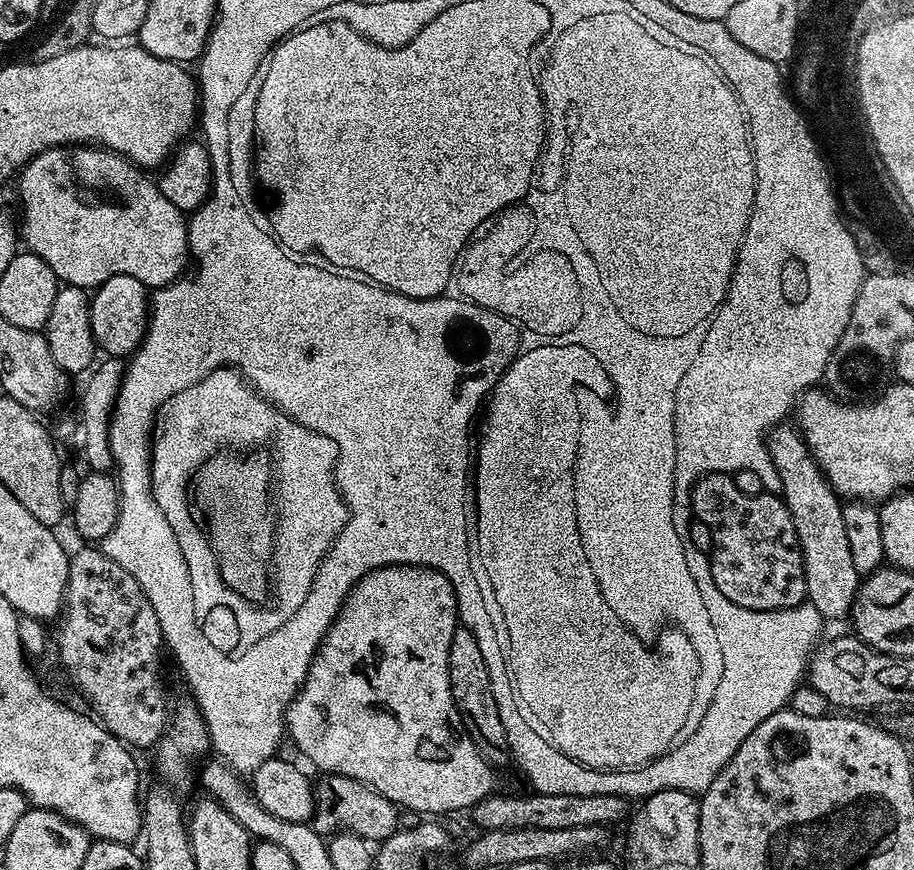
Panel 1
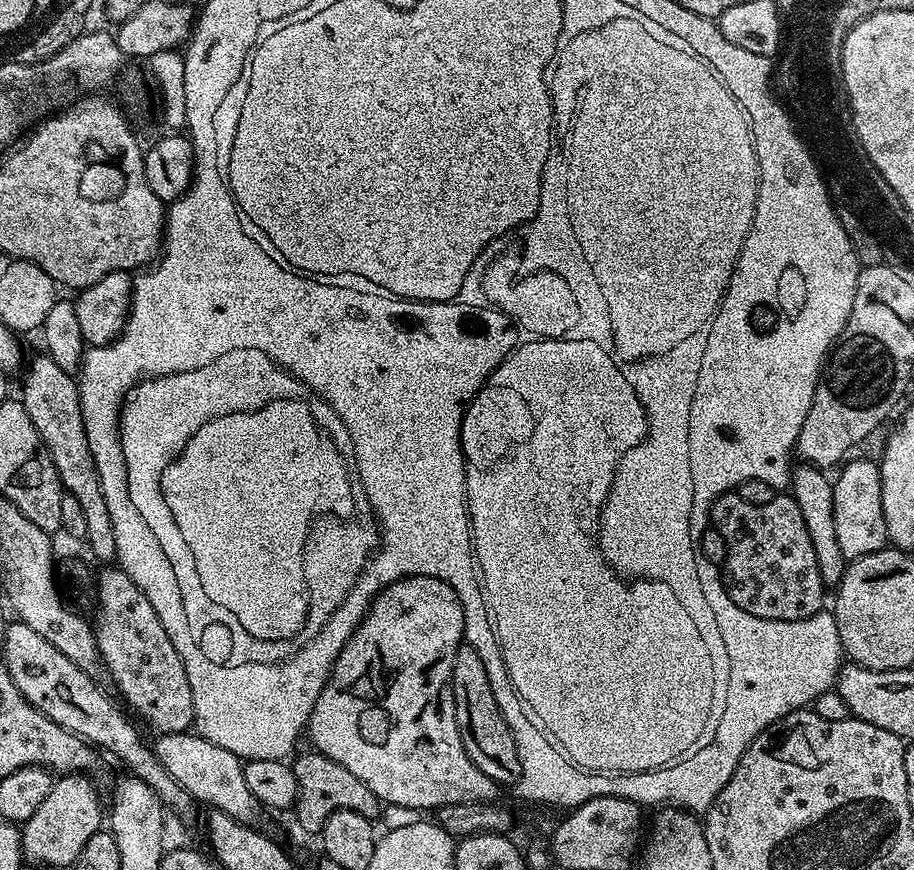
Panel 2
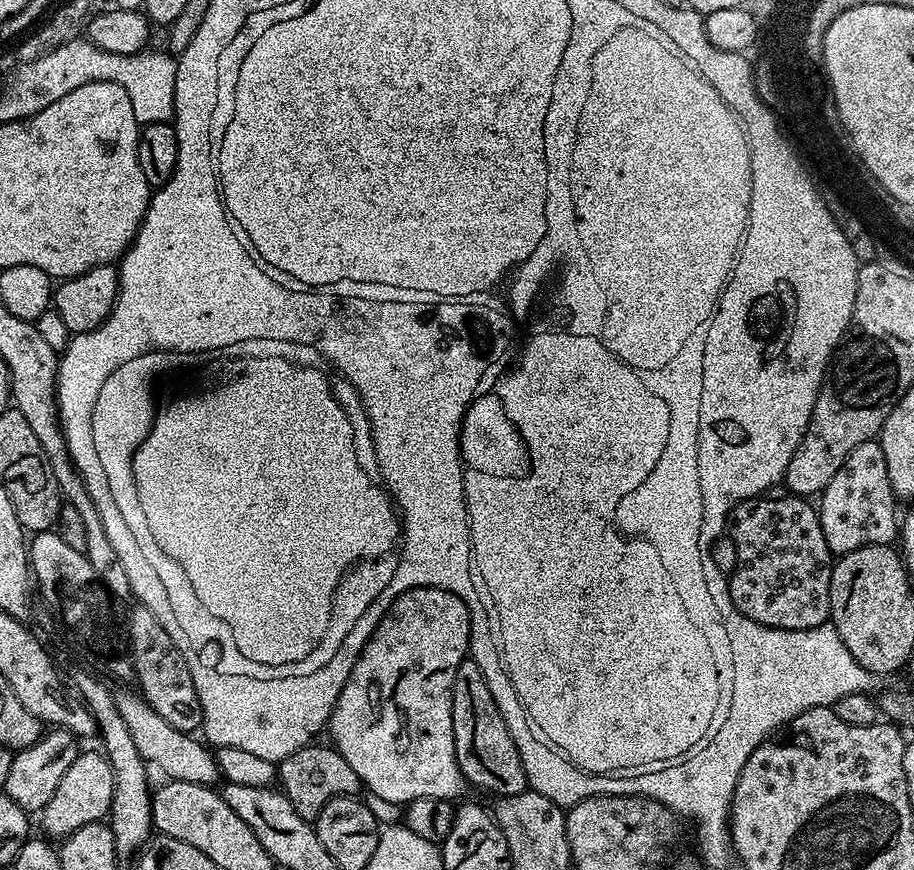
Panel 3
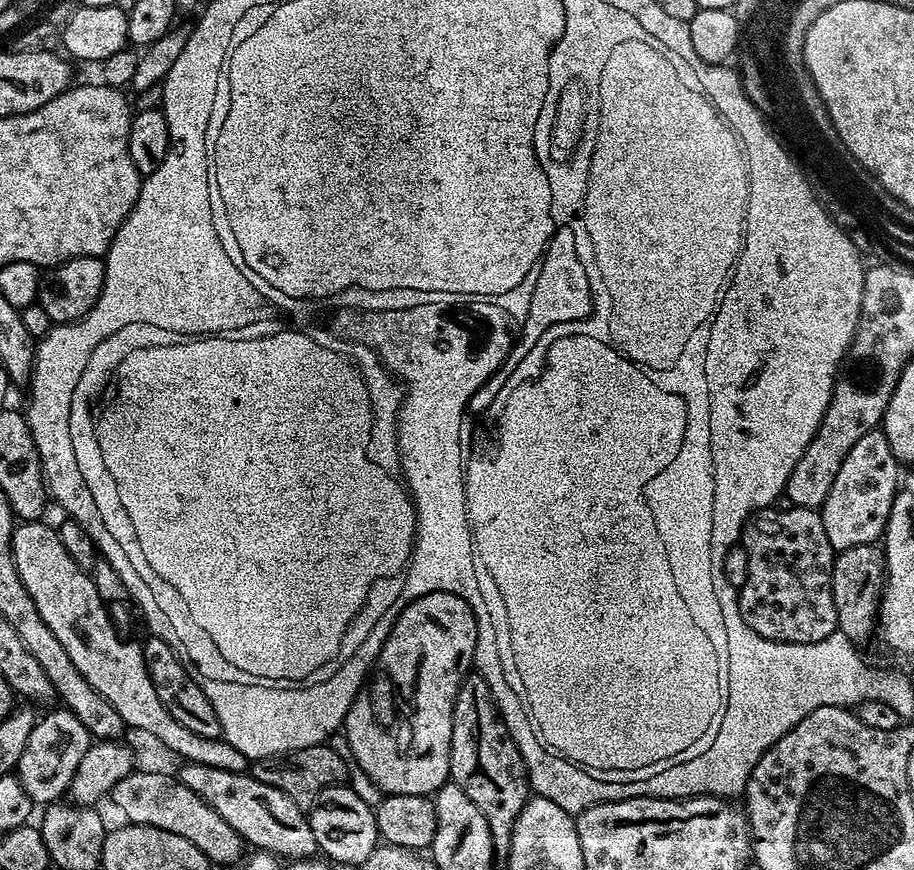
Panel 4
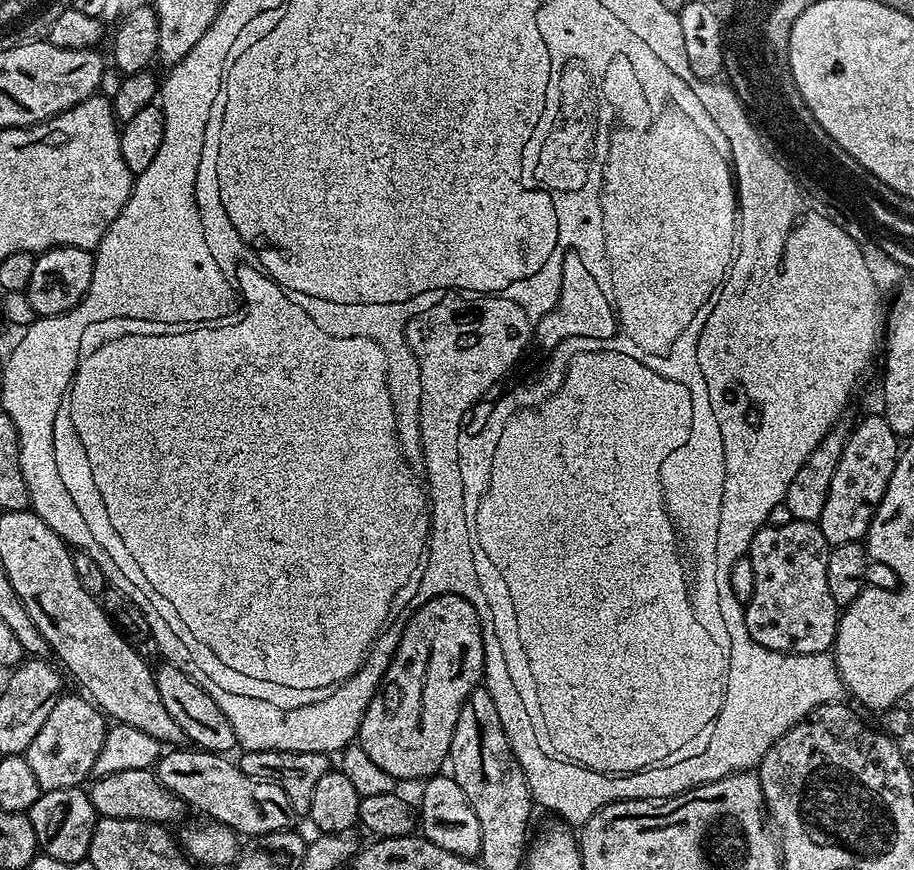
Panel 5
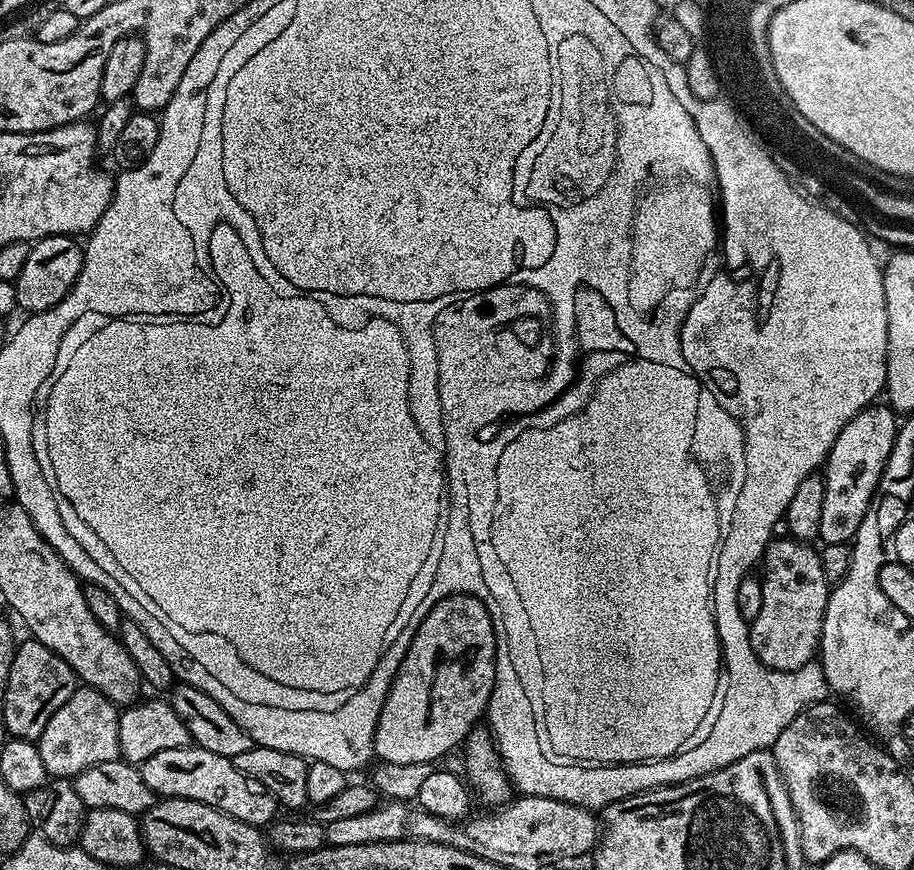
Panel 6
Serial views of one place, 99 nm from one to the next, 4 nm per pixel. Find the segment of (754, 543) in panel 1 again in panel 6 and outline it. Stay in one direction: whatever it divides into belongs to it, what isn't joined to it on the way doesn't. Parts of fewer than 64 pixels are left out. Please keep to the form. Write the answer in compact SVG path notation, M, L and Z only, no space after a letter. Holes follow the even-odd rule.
M791 538L773 539L762 557L762 611L758 618L750 622L748 637L754 654L768 668L779 672L793 672L802 666L813 663L820 651L820 635L822 622L828 605L830 581L826 578L826 570L822 570L820 552L811 543Z

